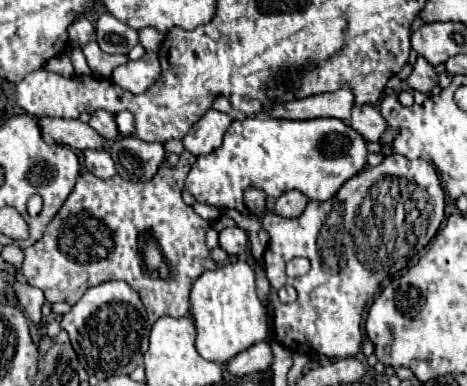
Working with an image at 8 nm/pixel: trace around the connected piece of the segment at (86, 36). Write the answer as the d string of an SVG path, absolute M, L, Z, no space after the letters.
M78 16L70 28L68 28L68 36L70 36L70 42L78 48L82 48L84 44L88 44L90 40L96 40L96 32L94 32L94 26L92 22L86 18L86 16Z

